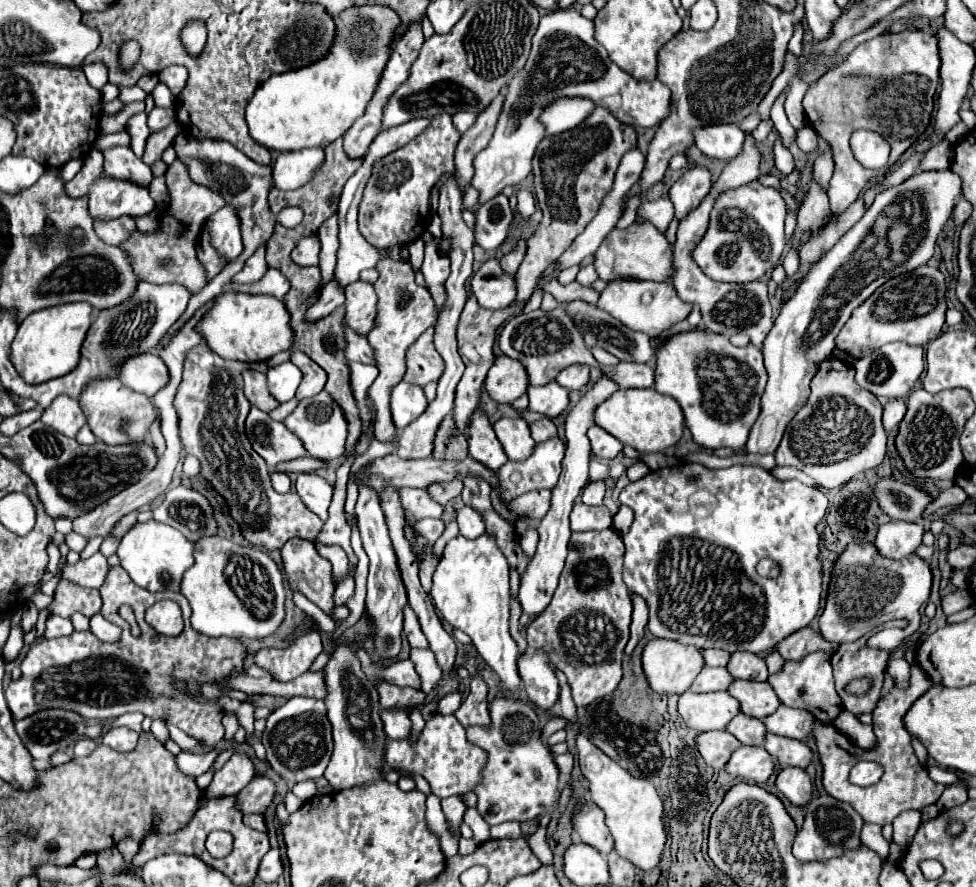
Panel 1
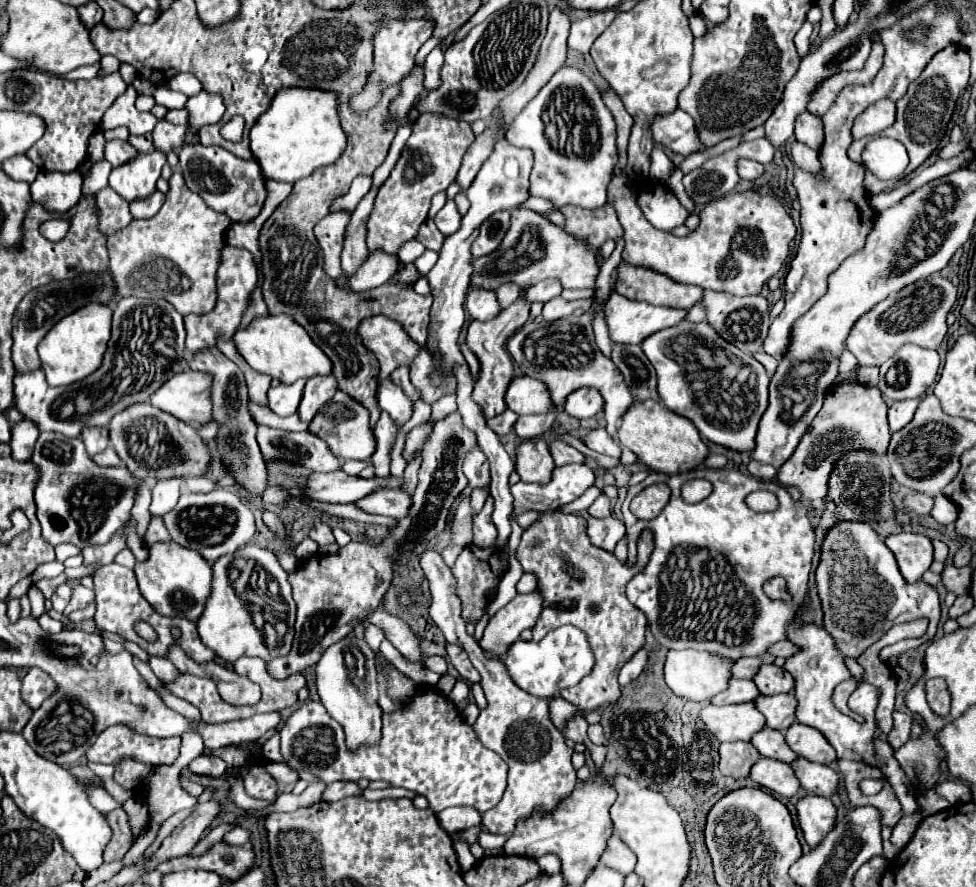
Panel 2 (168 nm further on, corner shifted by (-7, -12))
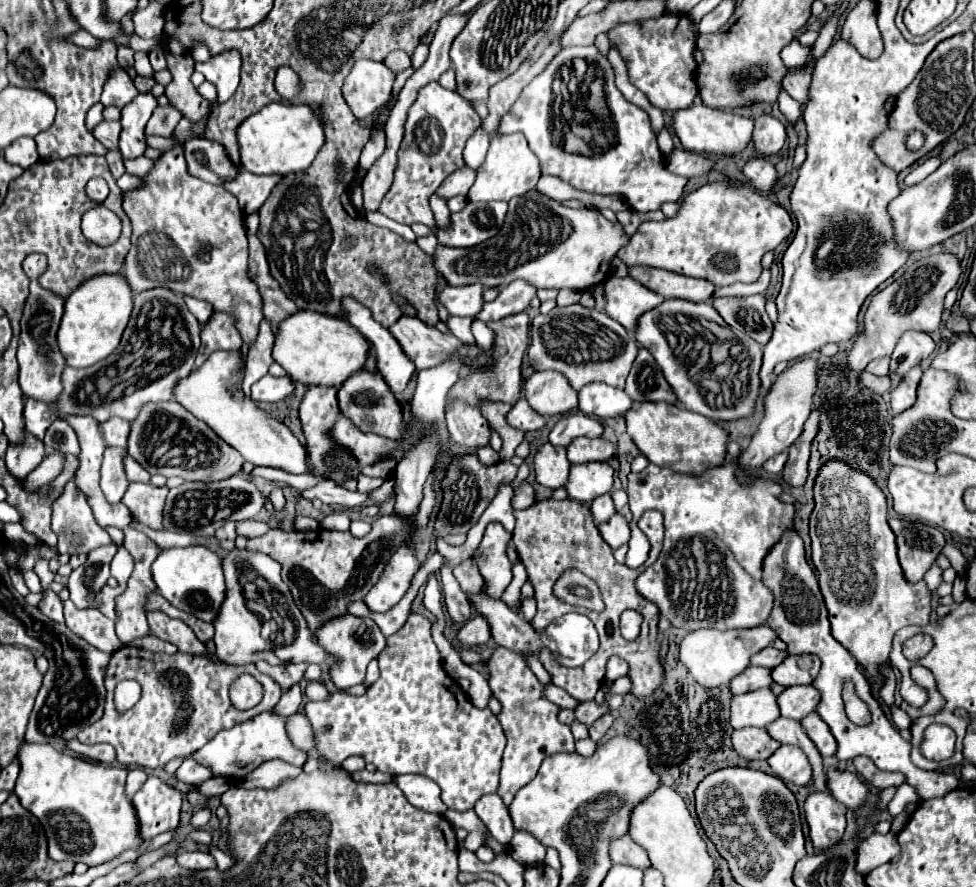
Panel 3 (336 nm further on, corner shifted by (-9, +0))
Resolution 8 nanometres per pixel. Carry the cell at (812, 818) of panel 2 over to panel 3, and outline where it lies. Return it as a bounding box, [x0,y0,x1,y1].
[806,792,846,850]

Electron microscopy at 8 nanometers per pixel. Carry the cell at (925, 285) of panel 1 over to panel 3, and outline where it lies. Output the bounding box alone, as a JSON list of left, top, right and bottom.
[846,254,960,372]

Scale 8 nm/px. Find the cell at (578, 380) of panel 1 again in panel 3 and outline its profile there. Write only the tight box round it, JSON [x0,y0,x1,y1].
[578,382,632,418]

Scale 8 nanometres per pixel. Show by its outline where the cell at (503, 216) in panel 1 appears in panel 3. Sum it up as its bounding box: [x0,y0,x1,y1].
[438,202,506,248]

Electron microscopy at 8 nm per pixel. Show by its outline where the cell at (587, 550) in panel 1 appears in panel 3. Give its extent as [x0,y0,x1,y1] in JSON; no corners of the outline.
[512,498,664,702]

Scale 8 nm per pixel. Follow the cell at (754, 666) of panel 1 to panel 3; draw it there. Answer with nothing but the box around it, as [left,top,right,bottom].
[772,654,820,686]

